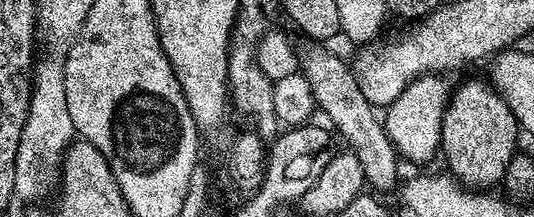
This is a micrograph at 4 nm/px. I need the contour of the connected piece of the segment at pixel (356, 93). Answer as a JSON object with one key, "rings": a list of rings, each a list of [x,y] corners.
{"rings":[[[317,46],[311,54],[311,61],[304,63],[301,68],[302,76],[308,80],[312,88],[318,111],[324,112],[329,119],[335,123],[337,131],[343,135],[343,140],[348,149],[354,152],[360,160],[361,168],[364,170],[364,178],[368,185],[376,188],[374,191],[391,192],[400,183],[399,164],[400,157],[387,136],[387,130],[380,113],[374,104],[370,104],[361,94],[359,82],[355,79],[355,73],[339,56],[326,52],[326,47]]]}

